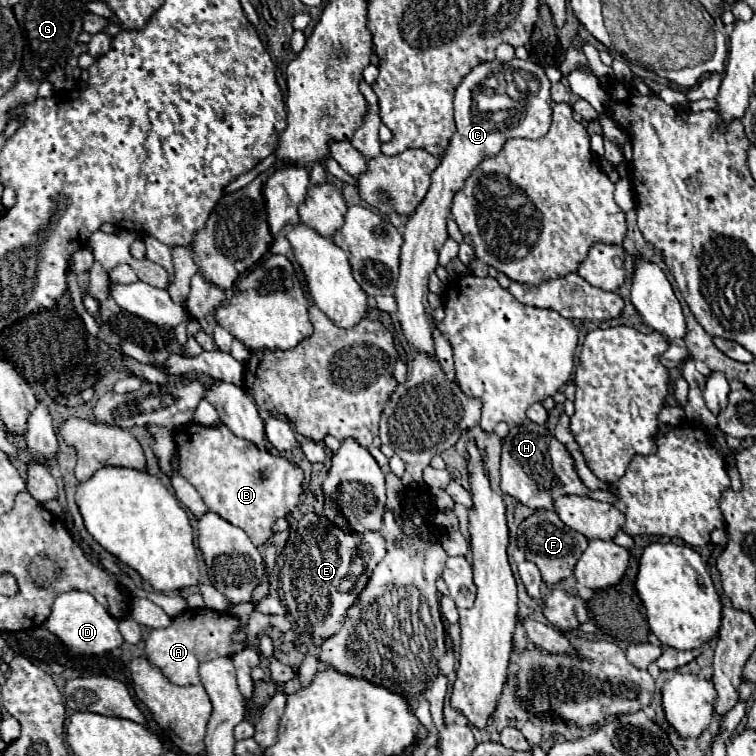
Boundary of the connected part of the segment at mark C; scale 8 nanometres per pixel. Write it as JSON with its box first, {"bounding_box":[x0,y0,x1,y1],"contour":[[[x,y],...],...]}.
{"bounding_box":[395,59,551,359],"contour":[[[519,59],[511,61],[511,67],[521,67],[521,71],[529,71],[539,81],[539,93],[533,93],[533,95],[529,93],[525,99],[527,113],[521,113],[517,119],[511,115],[505,115],[501,119],[501,115],[497,115],[497,113],[491,113],[491,115],[479,113],[475,99],[471,99],[471,95],[475,93],[475,89],[481,85],[483,79],[499,73],[503,67],[505,67],[505,63],[499,63],[499,61],[481,63],[457,87],[457,91],[455,91],[457,133],[451,137],[439,167],[431,173],[431,189],[427,191],[425,199],[417,205],[415,213],[411,213],[411,217],[407,217],[405,229],[403,229],[405,243],[401,247],[401,273],[399,273],[399,281],[397,281],[397,289],[395,289],[395,299],[399,305],[397,317],[399,317],[403,335],[409,341],[409,345],[415,351],[427,353],[431,359],[435,359],[435,343],[433,343],[433,315],[431,315],[431,307],[427,301],[427,293],[429,293],[427,281],[429,281],[429,275],[437,267],[439,249],[447,239],[447,225],[445,223],[451,213],[451,201],[453,201],[455,193],[459,189],[463,189],[467,177],[473,173],[473,169],[483,159],[499,153],[499,149],[503,147],[503,141],[507,141],[507,139],[541,139],[549,131],[549,125],[551,125],[551,97],[549,97],[551,85],[543,73],[543,67],[539,67],[531,61],[519,61]]]}

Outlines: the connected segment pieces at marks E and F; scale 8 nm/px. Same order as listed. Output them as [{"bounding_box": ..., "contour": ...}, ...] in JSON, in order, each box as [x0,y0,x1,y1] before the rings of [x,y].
[{"bounding_box":[281,513,385,639],"contour":[[[305,513],[291,533],[281,571],[283,603],[291,613],[297,633],[305,639],[331,637],[341,629],[345,611],[355,603],[367,585],[371,571],[385,557],[385,539],[379,533],[345,533],[325,517]]]},{"bounding_box":[517,509,587,587],"contour":[[[539,509],[519,525],[517,543],[519,543],[519,549],[525,553],[527,561],[539,567],[541,579],[547,587],[553,587],[555,583],[571,577],[577,559],[587,549],[587,539],[581,533],[567,527],[555,511],[545,511],[545,509]]]}]

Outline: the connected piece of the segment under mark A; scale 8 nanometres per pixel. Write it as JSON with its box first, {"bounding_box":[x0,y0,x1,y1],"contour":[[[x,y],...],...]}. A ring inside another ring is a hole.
{"bounding_box":[145,611,291,685],"contour":[[[187,611],[185,615],[175,617],[173,625],[167,629],[153,629],[149,633],[149,637],[145,639],[145,657],[151,661],[151,665],[155,665],[157,669],[163,671],[163,675],[175,683],[175,685],[197,685],[199,683],[199,675],[197,675],[197,667],[203,659],[215,659],[215,657],[229,657],[233,653],[243,651],[245,647],[253,645],[259,637],[259,633],[265,633],[265,629],[269,627],[279,627],[281,631],[289,631],[291,623],[285,617],[277,617],[277,615],[261,615],[261,613],[253,613],[249,615],[247,625],[241,625],[241,621],[231,615],[231,613],[215,613],[215,611]],[[233,631],[245,631],[245,641],[243,643],[235,643],[233,641]]]}

